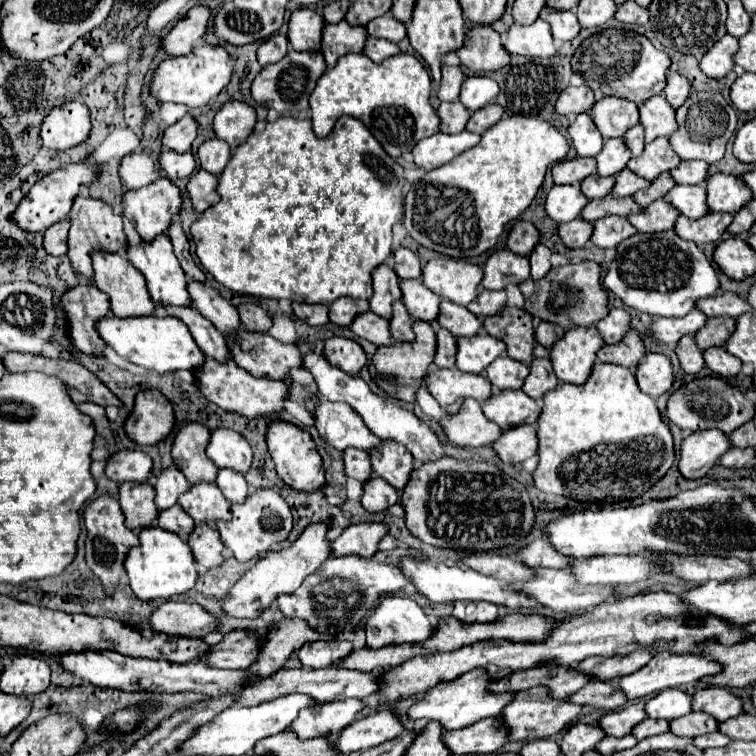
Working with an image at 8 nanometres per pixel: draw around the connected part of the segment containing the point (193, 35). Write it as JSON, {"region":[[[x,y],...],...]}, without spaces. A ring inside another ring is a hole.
{"region":[[[194,6],[188,14],[160,40],[160,48],[168,56],[184,56],[192,50],[196,42],[202,40],[202,34],[208,26],[210,10],[202,6]]]}

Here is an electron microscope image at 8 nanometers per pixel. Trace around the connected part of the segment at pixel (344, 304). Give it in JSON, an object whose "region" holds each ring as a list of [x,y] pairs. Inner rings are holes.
{"region":[[[342,296],[340,300],[334,300],[332,306],[330,306],[330,322],[338,324],[338,326],[350,326],[356,314],[358,314],[358,306],[348,296]]]}

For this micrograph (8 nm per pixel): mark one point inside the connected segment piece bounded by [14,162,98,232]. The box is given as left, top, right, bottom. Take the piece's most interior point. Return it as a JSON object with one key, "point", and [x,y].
{"point":[48,202]}

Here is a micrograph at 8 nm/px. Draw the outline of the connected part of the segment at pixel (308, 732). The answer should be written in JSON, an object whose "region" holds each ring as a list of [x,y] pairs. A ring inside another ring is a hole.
{"region":[[[358,698],[328,702],[320,706],[320,712],[302,710],[300,716],[292,722],[290,730],[294,730],[300,738],[316,738],[326,736],[336,740],[336,736],[354,722],[354,718],[364,710],[364,702]]]}

